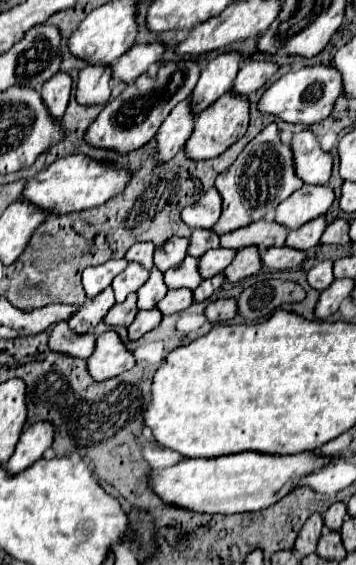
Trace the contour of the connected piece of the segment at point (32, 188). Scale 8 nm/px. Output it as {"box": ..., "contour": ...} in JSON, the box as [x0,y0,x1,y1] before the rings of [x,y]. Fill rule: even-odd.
{"box":[22,154,132,214],"contour":[[[72,154],[56,160],[54,164],[38,172],[34,178],[30,178],[22,196],[28,198],[32,204],[40,206],[42,210],[48,210],[52,214],[66,214],[66,212],[102,206],[108,198],[120,194],[130,184],[130,180],[132,180],[132,172],[126,168],[116,168],[106,162],[92,160],[86,154]]]}

